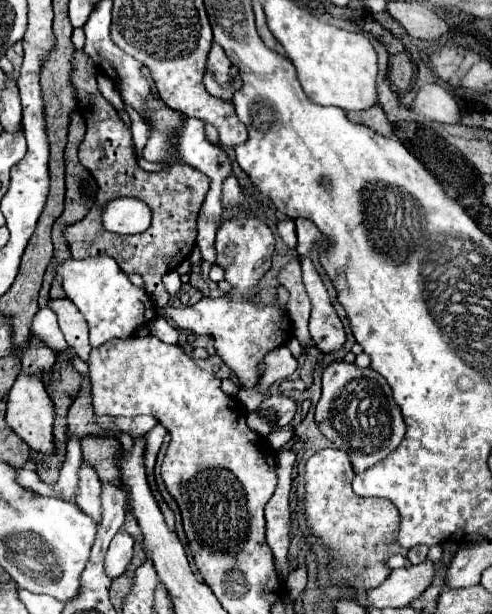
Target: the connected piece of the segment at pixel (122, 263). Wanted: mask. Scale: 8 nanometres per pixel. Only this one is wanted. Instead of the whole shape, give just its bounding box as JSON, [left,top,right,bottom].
[63,52,209,308]

